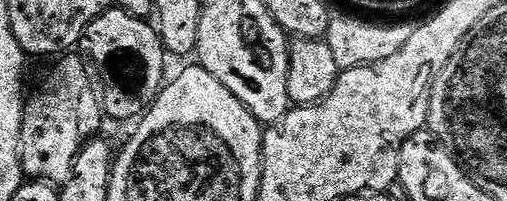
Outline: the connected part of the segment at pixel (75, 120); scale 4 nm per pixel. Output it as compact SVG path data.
M65 56L60 59L62 62L54 68L53 75L51 75L50 78L42 84L41 91L39 91L38 94L34 96L34 98L30 97L27 102L27 109L25 111L25 123L23 124L23 132L21 133L21 144L23 147L21 152L21 168L22 171L24 171L24 173L33 180L44 180L54 184L64 184L68 182L69 179L74 175L73 169L77 164L77 158L81 155L81 150L84 149L84 147L88 145L89 142L93 141L94 138L98 137L100 130L97 129L100 128L101 121L103 121L104 118L107 118L107 102L103 97L103 86L99 81L98 71L94 69L94 67L90 65L90 63L86 61L84 57L82 57L83 59L69 57L73 56Z

